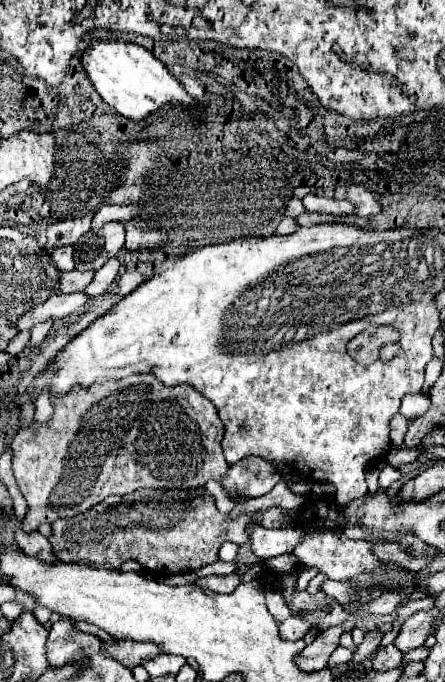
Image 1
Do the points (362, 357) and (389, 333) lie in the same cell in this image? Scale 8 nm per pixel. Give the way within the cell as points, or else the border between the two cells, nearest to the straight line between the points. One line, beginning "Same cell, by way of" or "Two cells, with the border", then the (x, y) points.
Same cell, by way of (374, 343)

